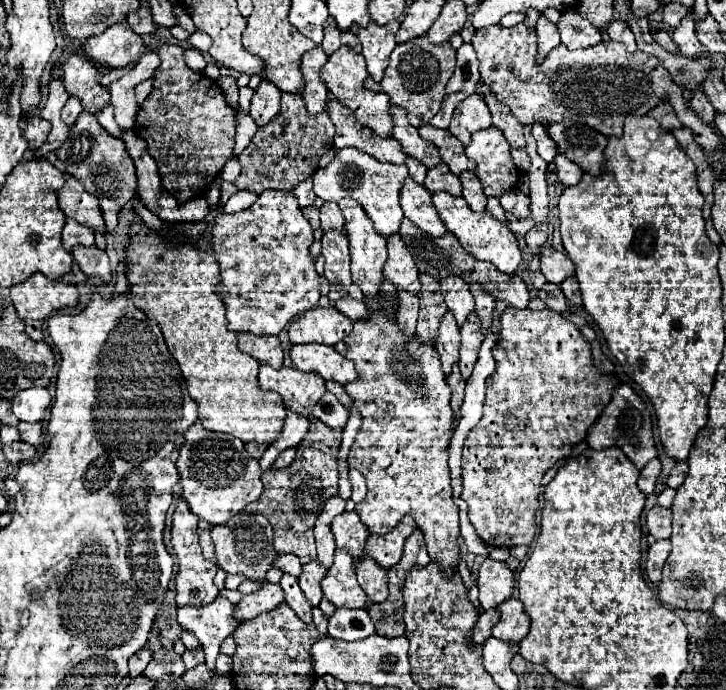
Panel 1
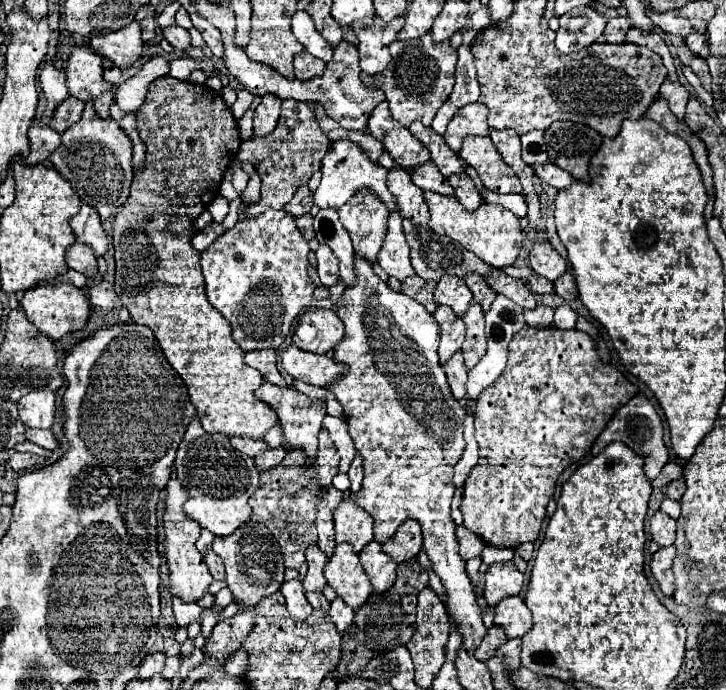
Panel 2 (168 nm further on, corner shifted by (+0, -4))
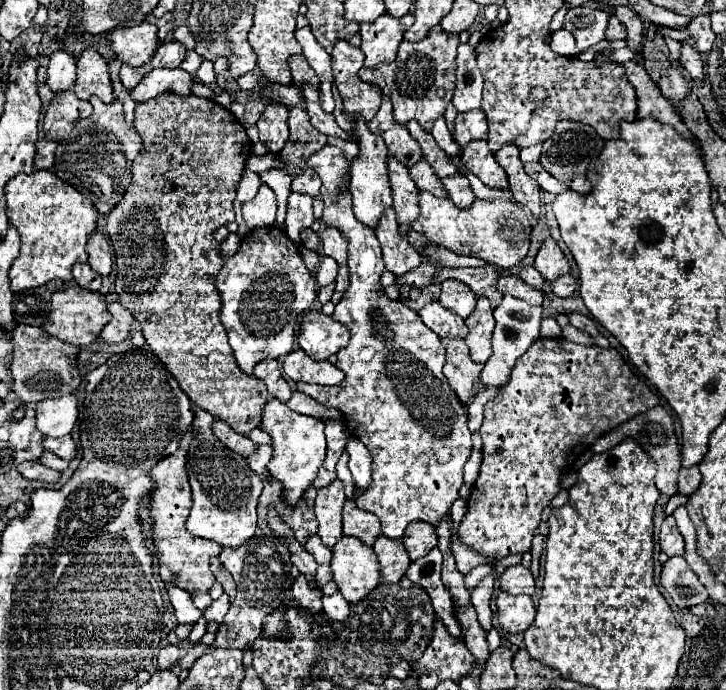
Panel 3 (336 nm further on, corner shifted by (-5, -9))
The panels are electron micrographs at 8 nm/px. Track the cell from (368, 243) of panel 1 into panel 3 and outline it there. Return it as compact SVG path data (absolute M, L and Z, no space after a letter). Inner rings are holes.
M358 120L356 122L356 130L354 136L360 144L360 154L358 158L352 160L352 180L350 180L350 194L352 194L352 210L358 222L376 228L378 220L382 218L386 208L392 208L394 200L392 200L392 190L390 190L390 182L388 182L388 170L386 170L386 158L388 158L388 150L382 142L382 138L378 138L376 134L372 134L366 126L366 122Z

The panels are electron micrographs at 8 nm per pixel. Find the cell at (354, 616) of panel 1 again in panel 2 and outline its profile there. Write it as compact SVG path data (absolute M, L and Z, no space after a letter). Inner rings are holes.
M333 599L329 611L331 611L331 619L333 619L333 623L337 625L337 631L339 631L339 633L343 633L343 631L351 625L353 615L355 615L353 609L351 609L349 605L345 605L343 599Z

